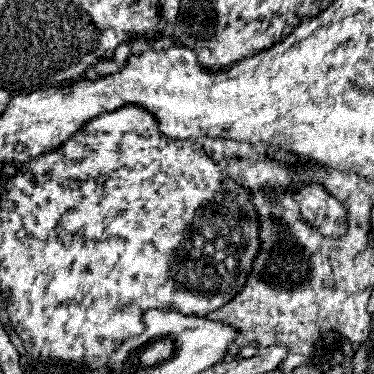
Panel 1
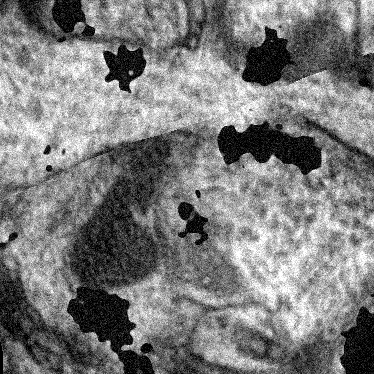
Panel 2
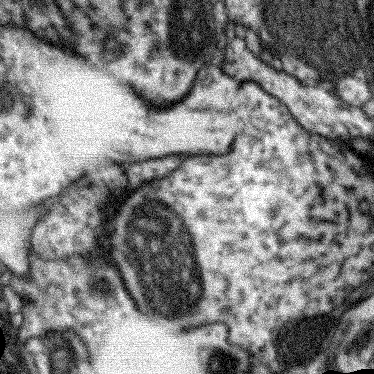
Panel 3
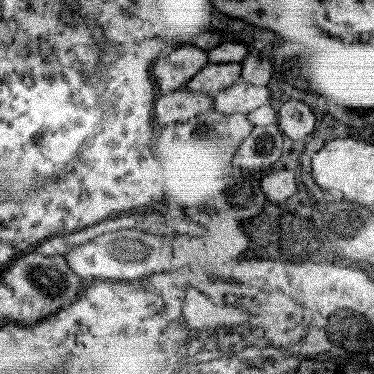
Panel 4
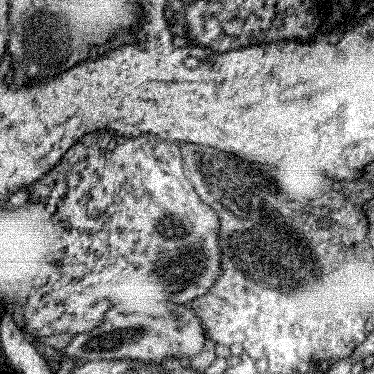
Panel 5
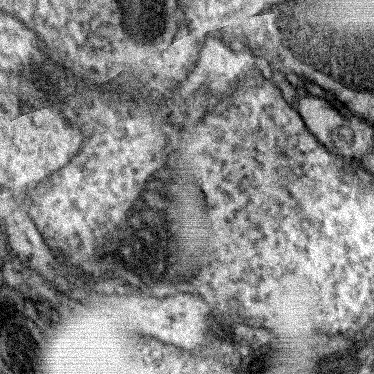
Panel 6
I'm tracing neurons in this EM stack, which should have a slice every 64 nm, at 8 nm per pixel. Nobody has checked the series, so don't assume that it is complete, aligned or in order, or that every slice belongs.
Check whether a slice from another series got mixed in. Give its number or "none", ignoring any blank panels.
4

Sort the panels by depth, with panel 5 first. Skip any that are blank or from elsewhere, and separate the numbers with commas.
5, 2, 1, 3, 6

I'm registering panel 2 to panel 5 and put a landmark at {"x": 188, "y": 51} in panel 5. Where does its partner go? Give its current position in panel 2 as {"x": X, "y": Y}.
{"x": 182, "y": 50}

